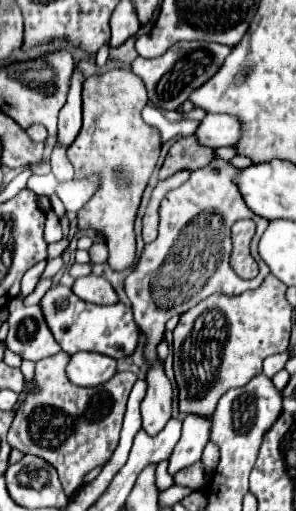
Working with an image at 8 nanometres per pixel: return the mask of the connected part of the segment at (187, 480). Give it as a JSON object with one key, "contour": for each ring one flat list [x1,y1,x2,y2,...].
{"contour":[[197,462,197,464,193,464,193,466,187,466,187,468,179,470,179,474,175,474,175,484,177,484,177,486,191,488,191,490,201,490,201,486,205,484,203,464]]}

